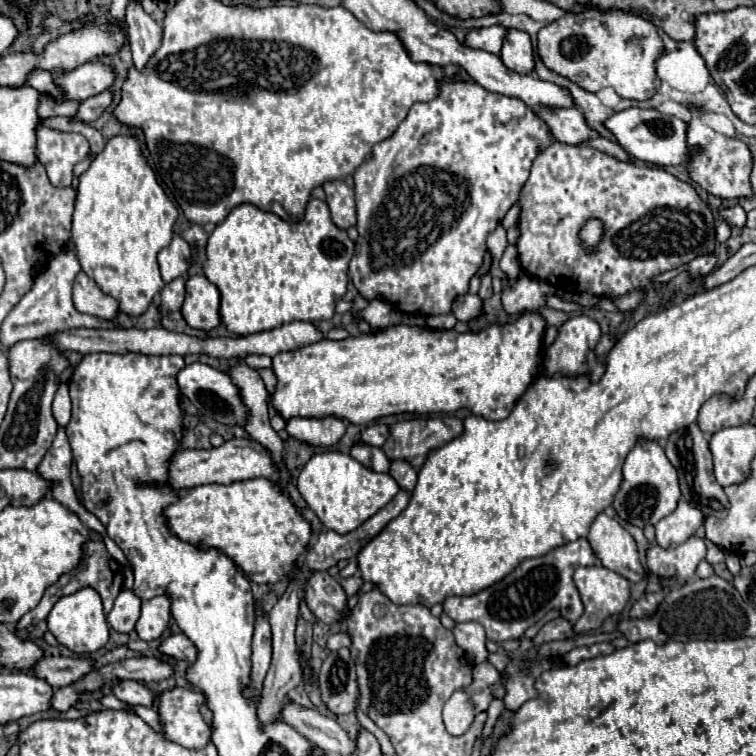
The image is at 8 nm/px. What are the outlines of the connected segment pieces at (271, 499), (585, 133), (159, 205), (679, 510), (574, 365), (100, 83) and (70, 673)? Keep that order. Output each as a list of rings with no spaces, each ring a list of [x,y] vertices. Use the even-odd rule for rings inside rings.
[[[254,478],[254,480],[244,480],[244,482],[232,482],[228,486],[222,484],[206,484],[206,486],[196,486],[192,490],[184,490],[180,498],[166,506],[164,510],[166,524],[174,536],[180,540],[198,546],[200,550],[218,550],[224,556],[228,556],[236,566],[240,566],[248,578],[256,584],[274,584],[282,576],[286,576],[294,562],[300,558],[300,554],[306,550],[310,542],[310,524],[302,518],[298,508],[290,502],[286,494],[280,492],[280,488],[268,480],[268,478]],[[294,534],[296,542],[288,544],[288,536]]]
[[[540,106],[536,110],[536,116],[548,126],[552,138],[558,142],[564,142],[564,144],[580,144],[584,140],[598,136],[598,132],[588,128],[588,124],[584,122],[584,116],[580,114],[578,108],[544,110],[544,106]]]
[[[118,134],[110,138],[104,150],[92,160],[90,168],[80,176],[76,208],[72,216],[72,244],[82,270],[106,294],[120,302],[122,312],[128,312],[130,316],[144,314],[154,294],[158,294],[164,288],[156,254],[170,244],[176,218],[178,209],[162,190],[162,186],[156,182],[156,176],[142,154],[142,144],[134,134]]]
[[[682,498],[678,502],[676,510],[656,524],[656,542],[662,548],[676,546],[676,544],[684,542],[686,538],[690,538],[702,522],[704,522],[702,512],[694,506],[690,506],[688,502],[684,502],[684,498]]]
[[[572,316],[568,318],[560,328],[558,328],[558,336],[554,340],[554,344],[548,348],[548,354],[546,354],[546,370],[548,370],[548,376],[556,374],[556,372],[568,372],[570,376],[576,376],[576,374],[590,374],[592,380],[598,380],[604,372],[604,364],[598,362],[598,358],[594,356],[594,346],[600,338],[600,326],[596,320],[588,318],[588,316]]]
[[[88,62],[78,66],[70,74],[56,78],[56,84],[64,88],[68,100],[86,100],[108,90],[116,80],[116,70],[104,62]]]
[[[48,656],[36,664],[34,674],[38,678],[44,678],[52,688],[60,688],[60,686],[68,686],[80,680],[90,670],[94,670],[94,662],[90,658]]]

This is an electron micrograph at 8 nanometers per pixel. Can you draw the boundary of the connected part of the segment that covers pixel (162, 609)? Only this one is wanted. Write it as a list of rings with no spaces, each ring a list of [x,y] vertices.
[[[156,596],[142,602],[142,614],[136,622],[136,632],[142,640],[156,640],[162,636],[170,620],[168,596]]]

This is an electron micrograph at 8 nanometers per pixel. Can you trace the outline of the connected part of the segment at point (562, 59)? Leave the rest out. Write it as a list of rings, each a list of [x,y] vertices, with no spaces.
[[[582,12],[582,14],[564,14],[560,20],[544,26],[538,32],[538,56],[544,62],[544,66],[570,82],[576,82],[580,88],[596,94],[604,88],[614,88],[620,98],[632,98],[632,100],[648,100],[656,92],[654,80],[656,80],[656,70],[654,62],[662,52],[662,40],[656,32],[656,26],[640,16],[630,18],[634,20],[634,28],[630,28],[628,34],[612,34],[606,30],[604,20],[608,20],[606,14],[602,12]]]

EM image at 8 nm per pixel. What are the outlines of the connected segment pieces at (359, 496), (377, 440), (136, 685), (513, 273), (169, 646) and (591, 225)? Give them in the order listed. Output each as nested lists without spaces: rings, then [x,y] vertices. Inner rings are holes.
[[[322,452],[314,454],[298,476],[298,492],[306,500],[306,504],[316,512],[320,522],[338,534],[348,534],[356,530],[370,516],[380,512],[398,492],[398,484],[390,474],[378,474],[374,470],[364,468],[352,456],[342,452]]]
[[[374,424],[374,426],[366,426],[360,434],[360,442],[368,444],[368,446],[382,446],[388,438],[388,426],[384,424]]]
[[[118,682],[114,684],[114,696],[120,698],[122,702],[128,702],[132,706],[146,706],[152,708],[156,704],[156,696],[150,688],[146,688],[142,682]]]
[[[508,246],[502,260],[500,260],[500,268],[508,274],[508,278],[518,278],[520,272],[520,262],[518,262],[518,252],[516,246]]]
[[[182,632],[180,634],[172,634],[172,636],[168,636],[168,638],[164,638],[160,642],[160,646],[158,646],[160,654],[166,654],[168,658],[176,658],[176,660],[186,660],[188,664],[192,664],[196,660],[194,644]]]
[[[598,220],[586,222],[586,226],[584,226],[582,232],[580,232],[580,238],[582,238],[582,242],[584,242],[586,246],[598,244],[600,238],[602,238],[602,224],[600,224]]]

